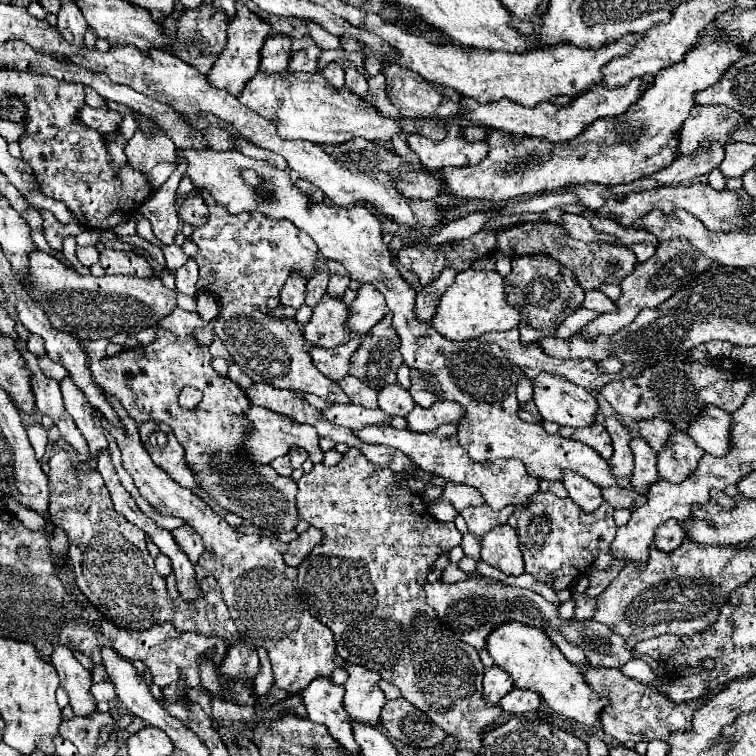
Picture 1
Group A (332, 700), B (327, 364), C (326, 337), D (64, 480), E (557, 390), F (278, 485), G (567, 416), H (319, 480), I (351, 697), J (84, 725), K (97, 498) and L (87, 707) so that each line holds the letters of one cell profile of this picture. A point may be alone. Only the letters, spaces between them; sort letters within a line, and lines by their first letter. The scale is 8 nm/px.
A
B
C
D K
E G
F
H
I
J
L

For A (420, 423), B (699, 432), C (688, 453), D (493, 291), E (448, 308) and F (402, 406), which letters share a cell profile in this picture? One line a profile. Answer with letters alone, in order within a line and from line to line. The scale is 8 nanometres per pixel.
A
B
C
D E
F

